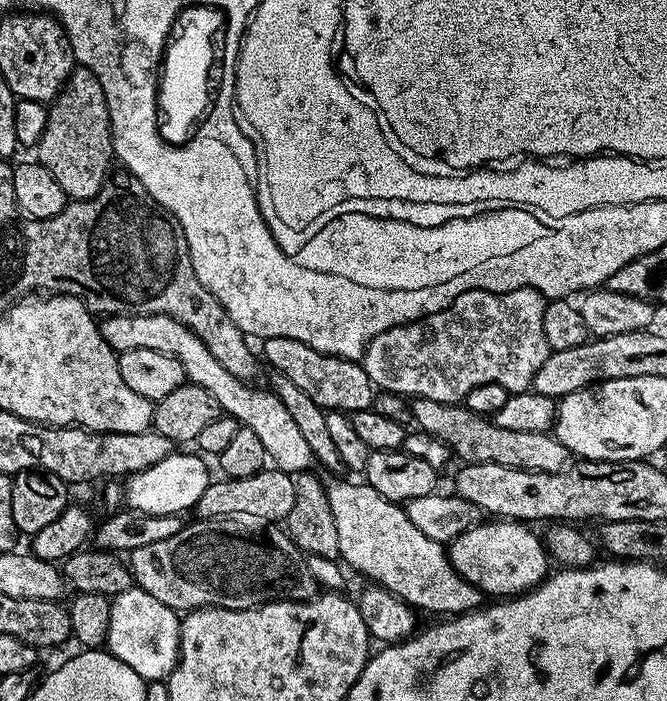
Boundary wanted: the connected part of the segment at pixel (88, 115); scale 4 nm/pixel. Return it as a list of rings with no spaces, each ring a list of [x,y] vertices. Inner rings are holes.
[[[73,67],[63,90],[55,100],[51,101],[46,118],[46,130],[42,130],[42,138],[38,145],[39,152],[38,163],[46,170],[50,170],[50,174],[54,174],[54,182],[62,186],[64,195],[69,201],[94,198],[100,193],[105,180],[109,179],[108,167],[114,164],[112,119],[106,106],[106,94],[102,90],[102,82],[94,78],[89,68]]]

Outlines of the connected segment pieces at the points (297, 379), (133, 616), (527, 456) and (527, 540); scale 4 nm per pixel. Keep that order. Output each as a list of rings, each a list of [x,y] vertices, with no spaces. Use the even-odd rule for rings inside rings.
[[[266,338],[259,346],[263,363],[265,360],[275,375],[290,378],[290,382],[294,382],[294,386],[303,390],[313,402],[318,402],[320,408],[345,414],[371,408],[374,385],[363,363],[319,352],[294,338]]]
[[[130,587],[111,597],[110,626],[106,641],[107,651],[118,662],[126,662],[134,674],[146,682],[167,681],[169,674],[180,660],[181,617],[170,606],[162,606],[158,598],[146,594],[146,590]]]
[[[415,397],[411,401],[415,427],[426,434],[434,434],[446,442],[449,453],[460,462],[470,464],[497,464],[507,468],[521,468],[527,472],[562,472],[573,463],[572,453],[548,432],[526,430],[502,430],[491,419],[474,414],[460,404],[443,404],[430,398]]]
[[[492,518],[487,522],[475,524],[447,545],[448,561],[456,573],[492,598],[521,596],[539,586],[550,572],[550,557],[543,539],[518,520]]]

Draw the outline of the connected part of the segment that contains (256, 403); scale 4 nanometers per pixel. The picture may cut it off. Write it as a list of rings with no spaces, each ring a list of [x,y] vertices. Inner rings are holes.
[[[106,316],[99,321],[99,325],[102,338],[106,338],[106,342],[117,354],[126,350],[158,350],[158,354],[170,354],[170,358],[178,358],[178,362],[182,362],[185,381],[202,386],[206,390],[206,394],[210,394],[210,398],[214,398],[214,402],[218,402],[223,415],[234,417],[240,423],[241,428],[249,428],[261,440],[269,461],[275,467],[281,468],[289,474],[307,472],[313,467],[314,461],[310,446],[305,441],[304,435],[299,432],[298,426],[286,410],[286,406],[282,406],[280,399],[271,390],[264,389],[263,392],[260,388],[252,388],[256,386],[247,380],[234,378],[234,374],[230,374],[230,370],[226,370],[226,366],[222,366],[218,362],[218,358],[214,358],[214,354],[210,354],[210,350],[206,350],[206,344],[198,338],[198,334],[194,334],[189,328],[182,326],[182,322],[169,316]]]

